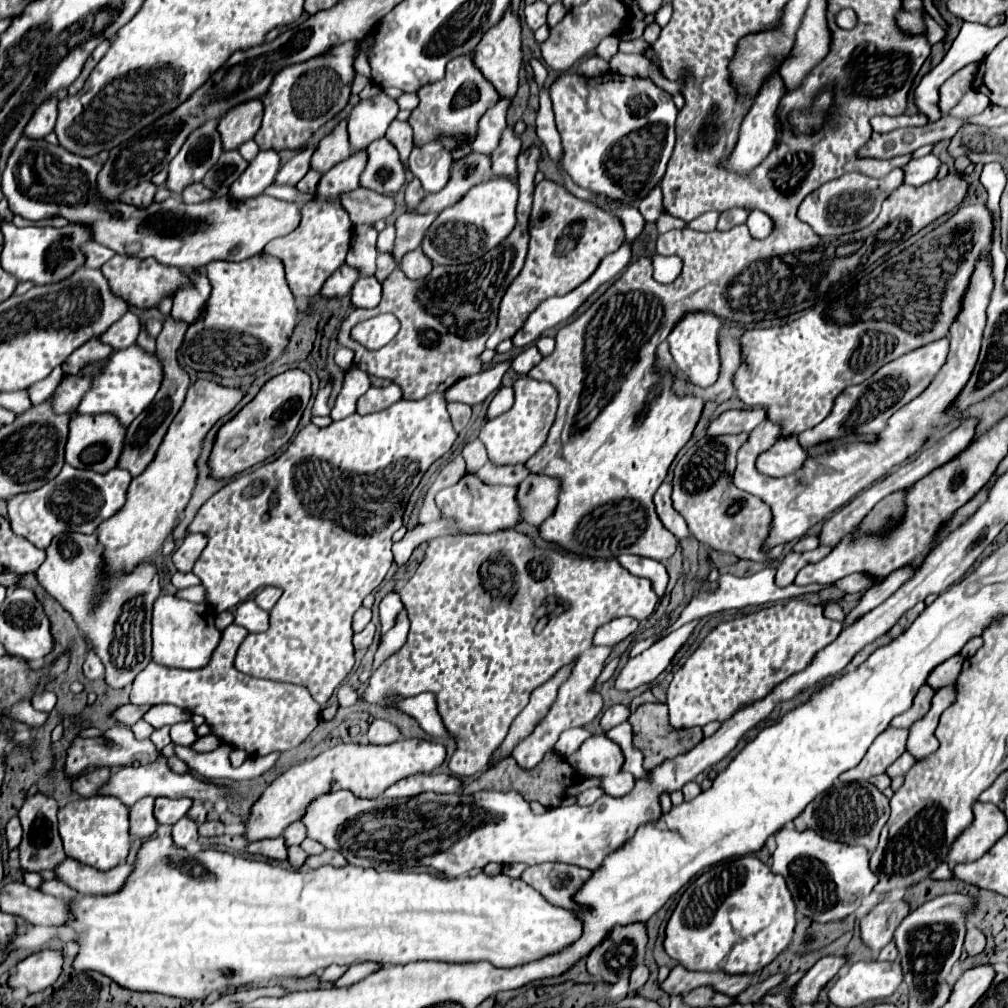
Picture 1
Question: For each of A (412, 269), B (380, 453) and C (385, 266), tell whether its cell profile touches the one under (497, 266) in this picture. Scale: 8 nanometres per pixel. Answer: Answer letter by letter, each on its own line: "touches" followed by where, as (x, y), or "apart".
A: touches (418, 278)
B: touches (423, 397)
C: touches (389, 274)

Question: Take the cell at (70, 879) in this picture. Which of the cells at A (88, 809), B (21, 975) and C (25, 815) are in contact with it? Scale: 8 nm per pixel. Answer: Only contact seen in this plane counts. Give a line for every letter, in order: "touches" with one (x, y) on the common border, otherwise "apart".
A: touches (92, 867)
B: apart
C: touches (60, 864)

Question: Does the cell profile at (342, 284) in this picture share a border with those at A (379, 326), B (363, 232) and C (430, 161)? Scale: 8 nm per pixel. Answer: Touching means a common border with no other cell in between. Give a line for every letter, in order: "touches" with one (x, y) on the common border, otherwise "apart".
A: apart
B: touches (354, 267)
C: apart

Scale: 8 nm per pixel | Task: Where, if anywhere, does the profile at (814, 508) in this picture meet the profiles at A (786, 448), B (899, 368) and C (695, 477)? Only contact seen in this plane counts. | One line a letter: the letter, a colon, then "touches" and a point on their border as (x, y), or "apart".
A: touches (777, 475)
B: touches (922, 392)
C: touches (752, 494)

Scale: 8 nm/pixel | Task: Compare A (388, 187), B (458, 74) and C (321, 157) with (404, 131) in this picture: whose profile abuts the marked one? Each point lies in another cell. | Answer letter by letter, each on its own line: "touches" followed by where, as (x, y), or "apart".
A: touches (396, 149)
B: touches (412, 132)
C: apart

